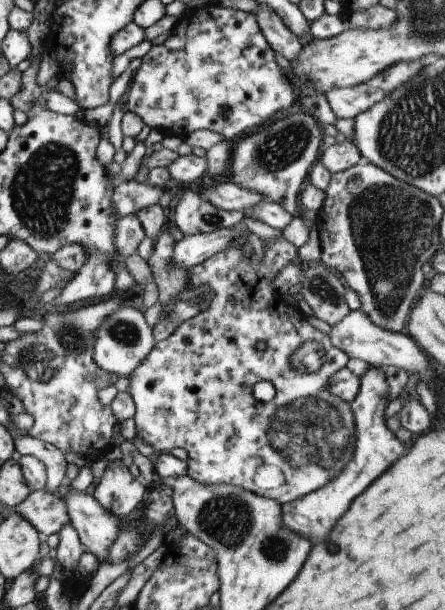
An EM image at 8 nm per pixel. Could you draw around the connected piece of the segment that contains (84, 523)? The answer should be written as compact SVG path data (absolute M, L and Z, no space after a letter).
M70 491L63 496L70 523L76 529L86 549L99 563L106 562L106 555L120 533L120 517L104 509L94 496L84 491Z

